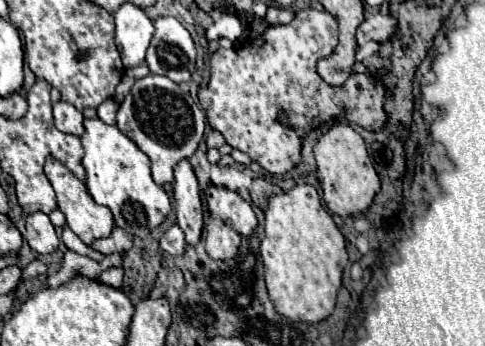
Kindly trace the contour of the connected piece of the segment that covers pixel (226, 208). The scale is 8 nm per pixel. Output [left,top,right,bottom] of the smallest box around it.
[204,185,256,235]

